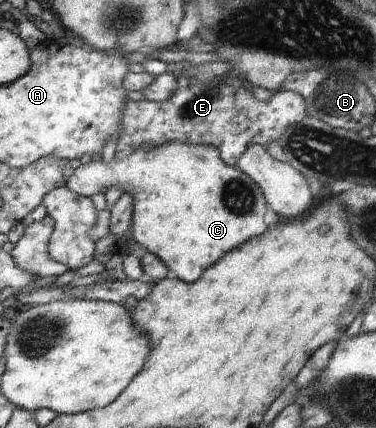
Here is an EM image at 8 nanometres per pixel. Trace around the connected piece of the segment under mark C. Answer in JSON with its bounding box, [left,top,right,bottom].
[67,142,271,284]

